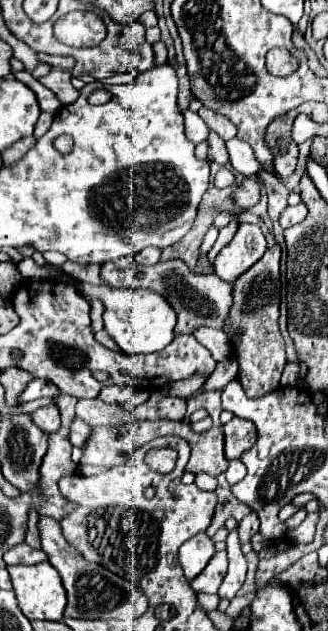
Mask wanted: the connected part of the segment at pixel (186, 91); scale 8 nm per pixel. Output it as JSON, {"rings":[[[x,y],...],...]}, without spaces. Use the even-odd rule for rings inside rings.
{"rings":[[[176,66],[176,76],[178,76],[178,108],[180,112],[188,110],[188,104],[192,100],[192,92],[190,92],[190,80],[186,74],[186,66]]]}

